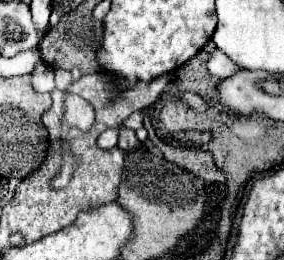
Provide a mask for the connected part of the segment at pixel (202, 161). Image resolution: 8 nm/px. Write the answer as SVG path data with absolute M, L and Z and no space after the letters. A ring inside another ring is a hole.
M145 110L145 128L149 130L149 136L153 138L153 142L157 144L157 148L163 152L165 160L177 164L179 168L199 176L199 178L205 178L207 182L225 182L225 176L221 170L217 170L213 158L209 152L203 152L203 150L197 150L197 148L191 148L191 146L181 146L181 144L175 144L175 142L163 142L157 138L151 122L149 122L149 116L147 116L147 110Z

